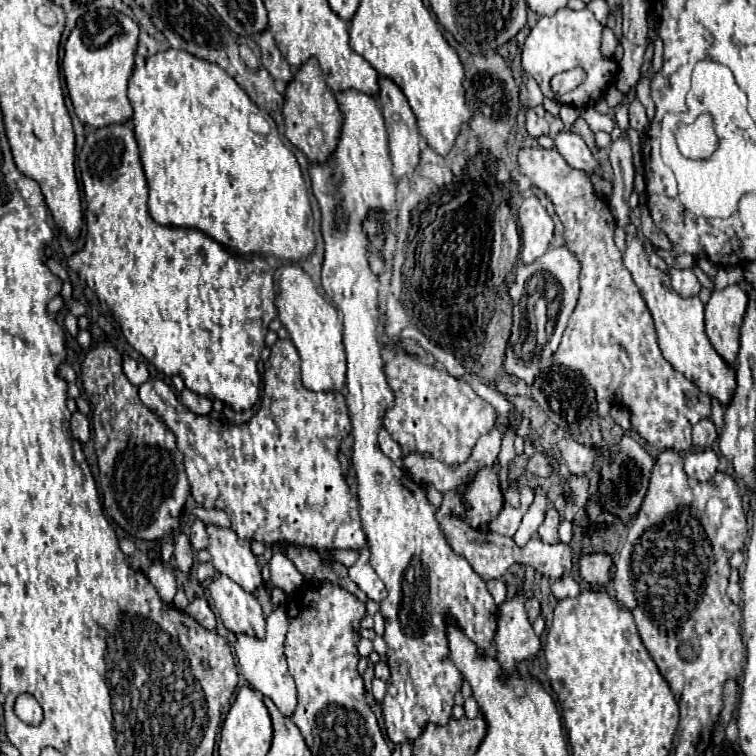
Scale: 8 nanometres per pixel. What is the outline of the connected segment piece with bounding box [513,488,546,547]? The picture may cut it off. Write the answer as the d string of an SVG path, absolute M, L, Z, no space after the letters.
M536 488L534 502L524 514L524 518L522 518L521 524L513 536L517 546L524 547L530 538L537 534L537 529L544 520L544 514L546 514L546 494L540 488Z

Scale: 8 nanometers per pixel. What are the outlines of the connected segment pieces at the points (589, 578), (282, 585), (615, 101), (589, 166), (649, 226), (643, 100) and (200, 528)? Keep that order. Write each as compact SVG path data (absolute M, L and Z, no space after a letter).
M590 552L580 556L580 576L592 590L602 590L610 580L612 556L606 552Z
M274 554L270 560L270 576L272 584L288 594L306 586L306 578L296 570L294 562L284 554Z
M615 84L609 86L605 94L605 100L611 109L614 109L617 105L619 105L622 102L623 97L624 94L616 88Z
M570 130L560 132L560 134L554 138L554 144L556 144L558 152L562 154L562 158L564 158L572 168L584 170L584 172L590 172L590 174L598 174L598 172L602 170L600 162L592 156L592 152L588 150L586 142L584 142L578 134L574 134L574 132L570 132Z
M639 205L641 214L641 229L644 236L657 248L670 250L670 241L667 235L658 229L650 216L648 208L644 205Z
M642 78L638 88L636 88L636 98L640 100L640 104L646 108L646 114L648 114L648 120L654 118L654 102L650 98L650 88L648 88L648 80L650 78Z
M196 520L192 524L192 534L190 534L190 542L192 542L192 548L194 550L202 550L208 546L208 530L206 530L206 524L202 520Z

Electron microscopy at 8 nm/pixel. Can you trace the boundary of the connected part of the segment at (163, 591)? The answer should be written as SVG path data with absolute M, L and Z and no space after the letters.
M154 562L150 566L150 570L146 572L146 576L152 582L152 586L156 588L156 592L160 594L162 602L172 604L172 598L176 594L176 582L174 582L174 574L170 572L170 568L162 562Z

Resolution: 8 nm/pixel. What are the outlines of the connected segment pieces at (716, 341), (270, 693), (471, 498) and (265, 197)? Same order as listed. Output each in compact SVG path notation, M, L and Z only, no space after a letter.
M726 286L724 290L714 290L706 304L706 334L714 346L714 350L728 362L734 364L740 348L740 326L744 322L744 314L748 308L748 292L738 286Z
M278 606L272 610L272 614L266 618L266 636L264 640L246 636L246 634L238 634L238 640L234 644L236 648L236 656L238 656L238 664L240 664L240 674L250 682L250 686L254 690L258 690L262 696L270 698L276 708L284 714L284 716L292 716L292 712L296 710L296 686L292 676L288 674L286 668L286 658L284 658L284 636L288 630L288 614L284 606Z
M482 468L470 482L470 488L464 498L470 504L466 522L472 528L478 528L482 522L492 520L504 504L498 476L490 468Z
M184 50L154 54L144 68L134 70L128 98L134 108L134 132L150 186L148 210L158 224L196 228L244 258L274 256L282 262L300 262L314 252L312 210L296 156L282 144L274 124L268 136L250 130L248 116L258 112L258 106L220 66Z

